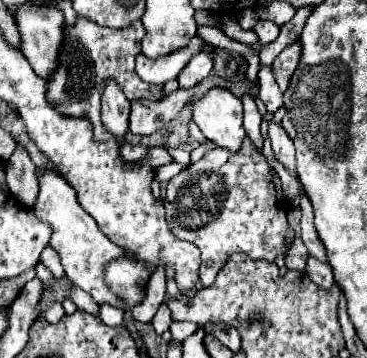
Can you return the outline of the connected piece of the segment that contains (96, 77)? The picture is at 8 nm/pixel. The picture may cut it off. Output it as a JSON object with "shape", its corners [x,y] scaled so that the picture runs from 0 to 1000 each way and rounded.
{"shape":[[[213,47],[202,70],[180,70],[180,109],[163,142],[163,182],[147,198],[142,221],[131,226],[131,282],[169,321],[240,327],[256,349],[262,394],[316,388],[316,377],[294,377],[294,366],[283,366],[283,344],[272,332],[272,265],[278,265],[278,237],[294,215],[322,226],[327,249],[354,282],[403,277],[403,271],[414,282],[441,277],[441,260],[436,260],[441,237],[392,232],[365,204],[365,159],[381,148],[387,103],[392,103],[387,59],[371,59],[343,81],[294,81],[294,75],[245,64],[229,47]]]}

